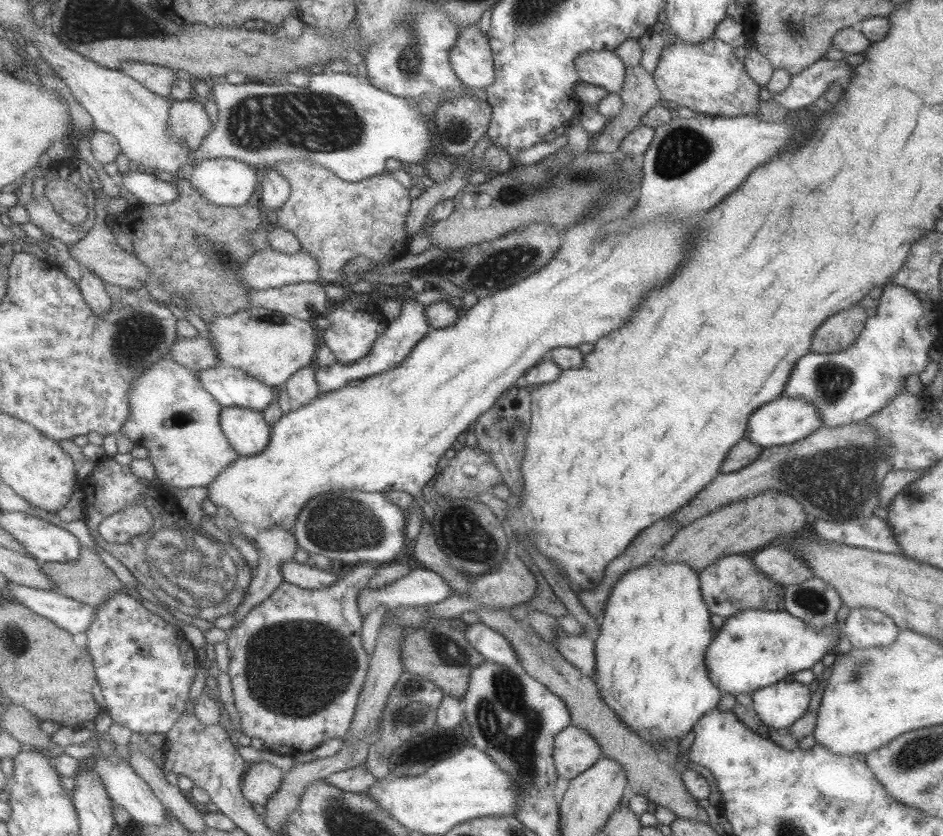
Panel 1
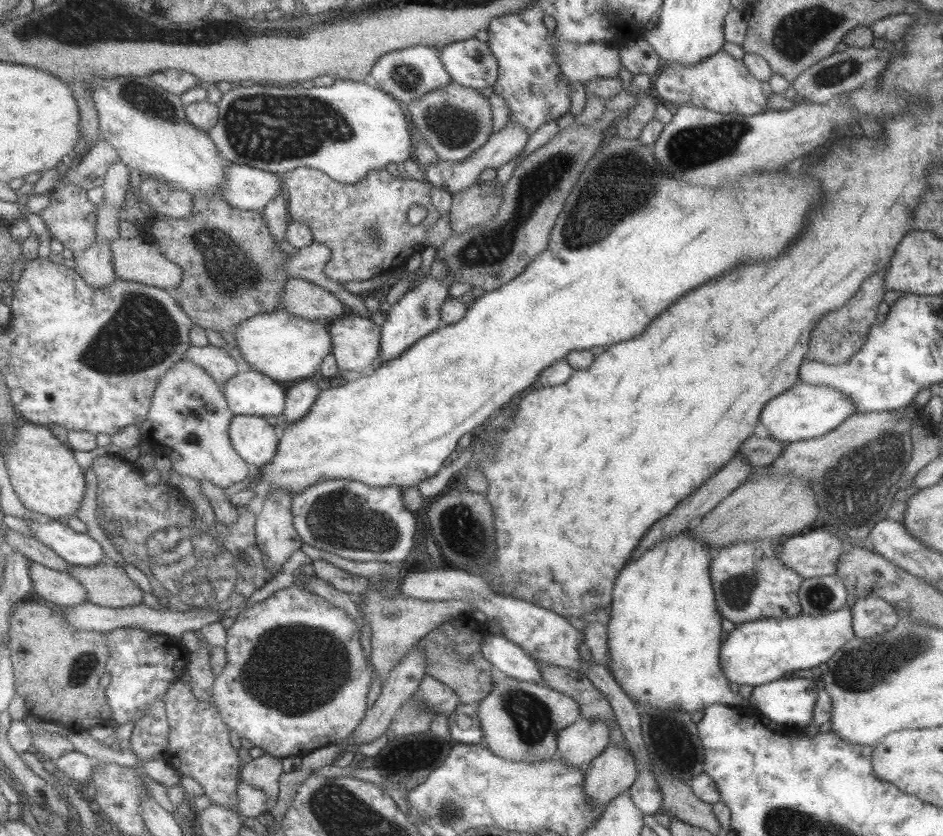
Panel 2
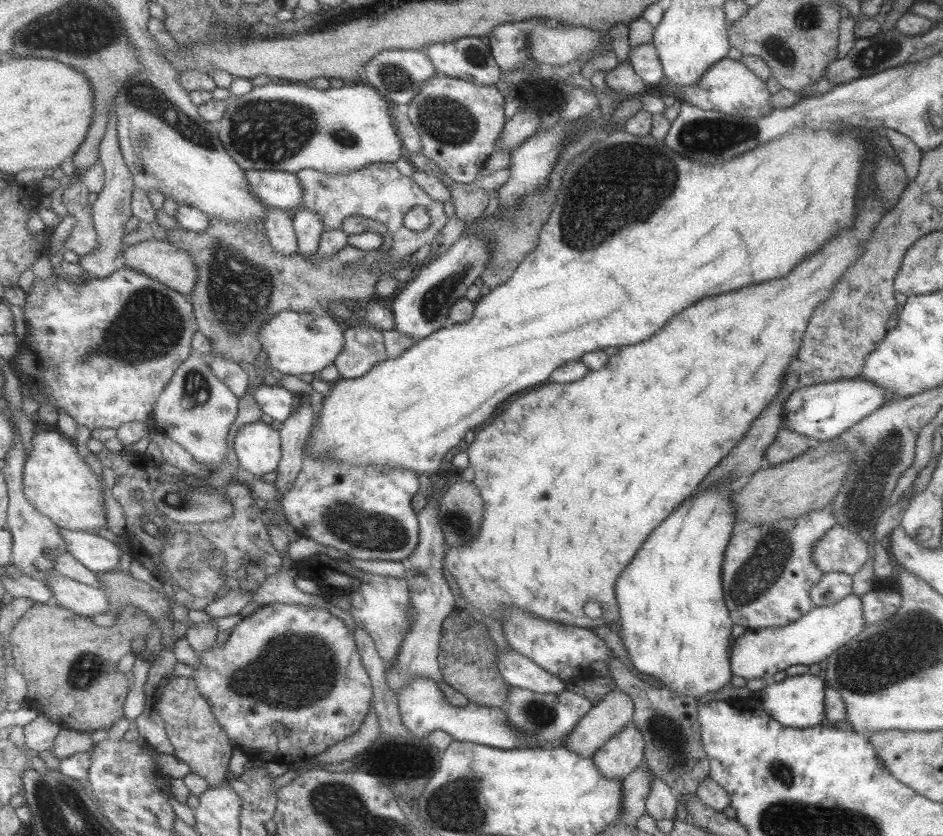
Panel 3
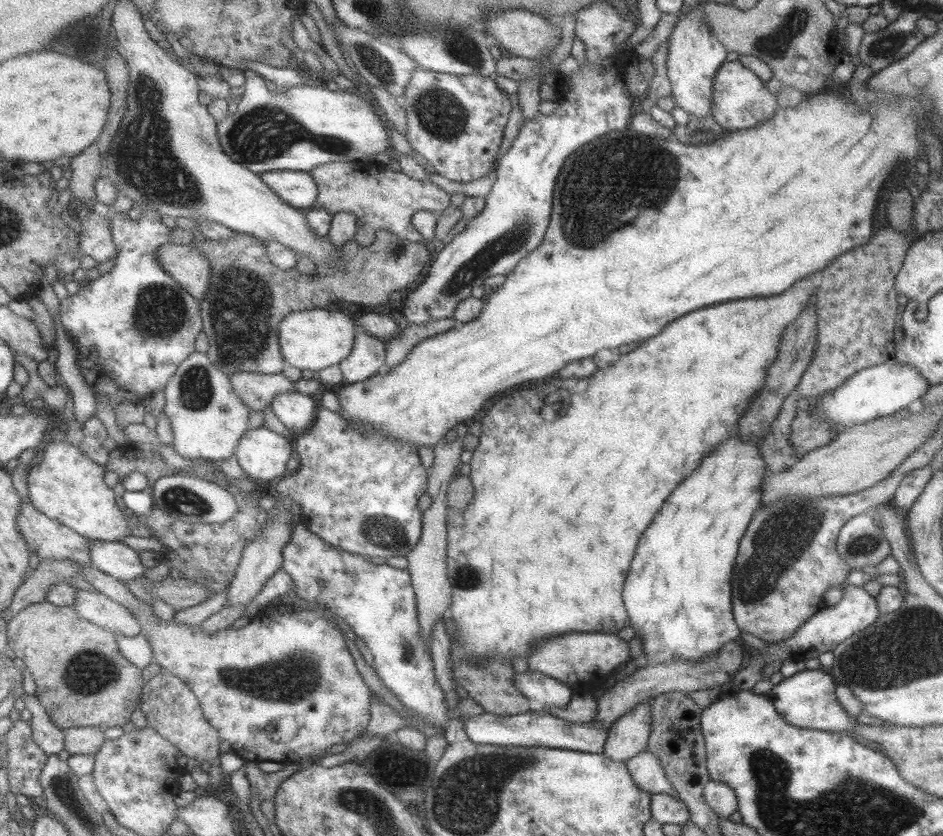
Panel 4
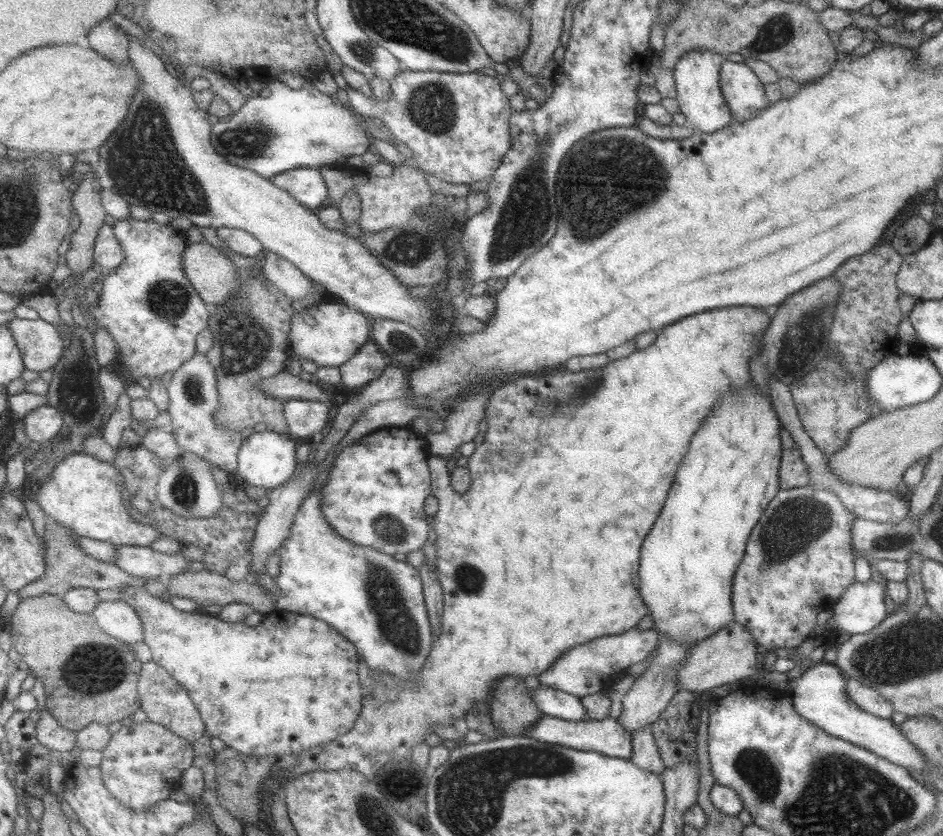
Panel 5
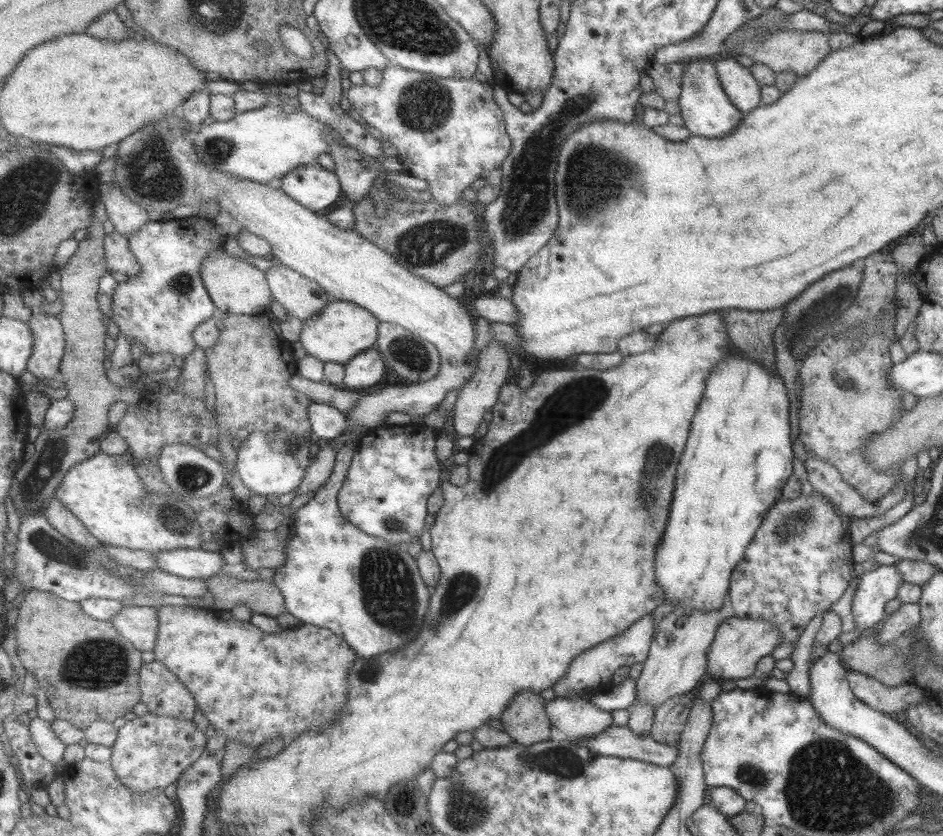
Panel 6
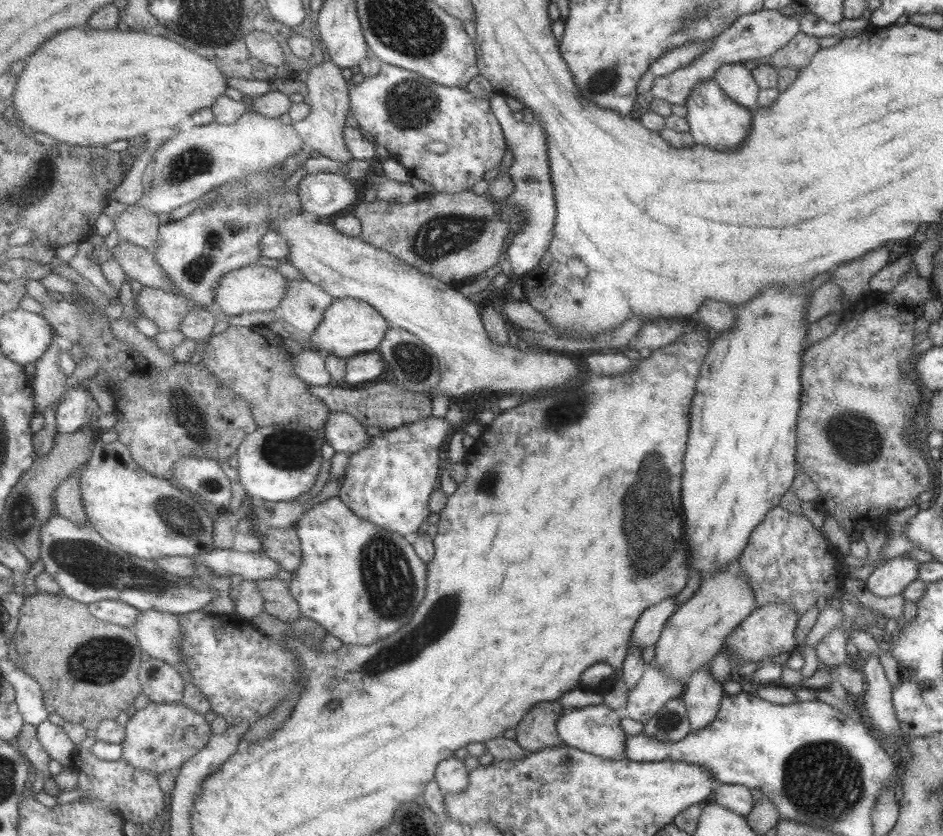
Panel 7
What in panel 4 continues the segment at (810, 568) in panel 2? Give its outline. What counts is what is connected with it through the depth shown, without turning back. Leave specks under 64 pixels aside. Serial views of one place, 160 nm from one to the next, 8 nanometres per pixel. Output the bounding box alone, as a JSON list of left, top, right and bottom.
[835,513,891,569]

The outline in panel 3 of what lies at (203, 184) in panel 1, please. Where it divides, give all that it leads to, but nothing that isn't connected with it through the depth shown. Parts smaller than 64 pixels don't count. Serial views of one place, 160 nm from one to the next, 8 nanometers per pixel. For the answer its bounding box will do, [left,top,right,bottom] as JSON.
[246,170,305,211]

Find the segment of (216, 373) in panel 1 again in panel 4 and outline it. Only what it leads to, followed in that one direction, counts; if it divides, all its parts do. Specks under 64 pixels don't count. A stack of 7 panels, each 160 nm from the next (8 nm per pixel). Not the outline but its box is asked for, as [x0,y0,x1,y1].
[268,391,318,434]

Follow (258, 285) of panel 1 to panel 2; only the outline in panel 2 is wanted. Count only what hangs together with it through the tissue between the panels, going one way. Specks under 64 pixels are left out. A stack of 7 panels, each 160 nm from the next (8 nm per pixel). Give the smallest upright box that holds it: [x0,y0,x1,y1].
[284,243,372,318]

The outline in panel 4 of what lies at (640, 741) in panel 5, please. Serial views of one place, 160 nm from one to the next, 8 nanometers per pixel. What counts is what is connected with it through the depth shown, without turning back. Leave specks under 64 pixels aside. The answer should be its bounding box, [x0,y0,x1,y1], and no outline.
[625,749,675,797]

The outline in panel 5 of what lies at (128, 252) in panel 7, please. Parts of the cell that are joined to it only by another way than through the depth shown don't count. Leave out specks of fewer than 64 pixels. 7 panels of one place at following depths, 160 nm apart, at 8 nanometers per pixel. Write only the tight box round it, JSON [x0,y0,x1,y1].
[95,224,127,271]

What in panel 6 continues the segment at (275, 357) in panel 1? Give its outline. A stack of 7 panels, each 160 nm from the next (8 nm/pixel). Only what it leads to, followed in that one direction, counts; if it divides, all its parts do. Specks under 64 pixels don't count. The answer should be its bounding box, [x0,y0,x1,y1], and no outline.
[299,299,381,365]

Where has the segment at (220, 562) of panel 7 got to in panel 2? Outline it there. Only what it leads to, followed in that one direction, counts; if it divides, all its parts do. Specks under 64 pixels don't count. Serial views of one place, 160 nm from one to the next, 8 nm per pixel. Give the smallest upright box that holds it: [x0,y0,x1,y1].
[30,520,108,566]

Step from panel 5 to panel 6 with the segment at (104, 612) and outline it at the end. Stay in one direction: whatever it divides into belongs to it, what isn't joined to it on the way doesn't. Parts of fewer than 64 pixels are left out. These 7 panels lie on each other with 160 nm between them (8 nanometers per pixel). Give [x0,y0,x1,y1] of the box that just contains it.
[111,605,160,652]

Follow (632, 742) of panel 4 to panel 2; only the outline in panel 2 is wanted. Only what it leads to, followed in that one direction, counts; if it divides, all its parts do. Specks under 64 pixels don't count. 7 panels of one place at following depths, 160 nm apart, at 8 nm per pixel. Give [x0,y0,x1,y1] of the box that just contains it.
[583,744,638,809]

